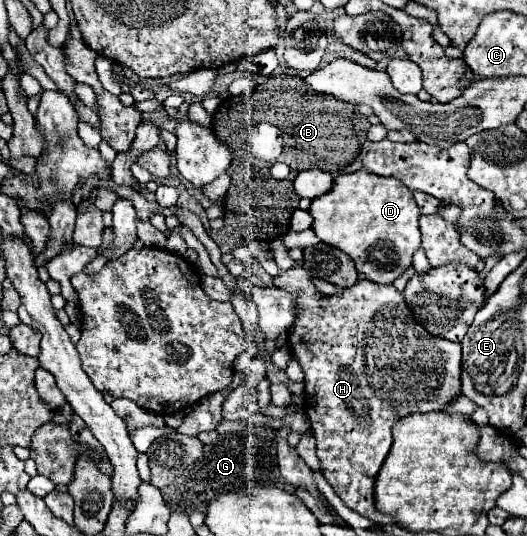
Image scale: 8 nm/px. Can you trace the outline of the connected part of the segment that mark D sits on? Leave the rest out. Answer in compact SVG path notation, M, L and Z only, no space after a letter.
M366 169L342 173L334 179L334 189L316 197L308 211L314 217L316 237L350 255L360 279L380 285L392 283L410 267L412 255L420 247L418 205L412 191L396 177L380 177Z

